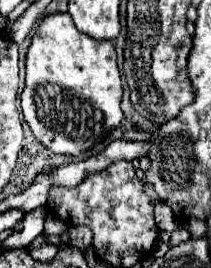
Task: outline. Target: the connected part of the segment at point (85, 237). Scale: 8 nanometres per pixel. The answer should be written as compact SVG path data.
M74 226L68 228L68 236L70 236L70 246L88 252L88 246L92 244L92 232L86 226Z

